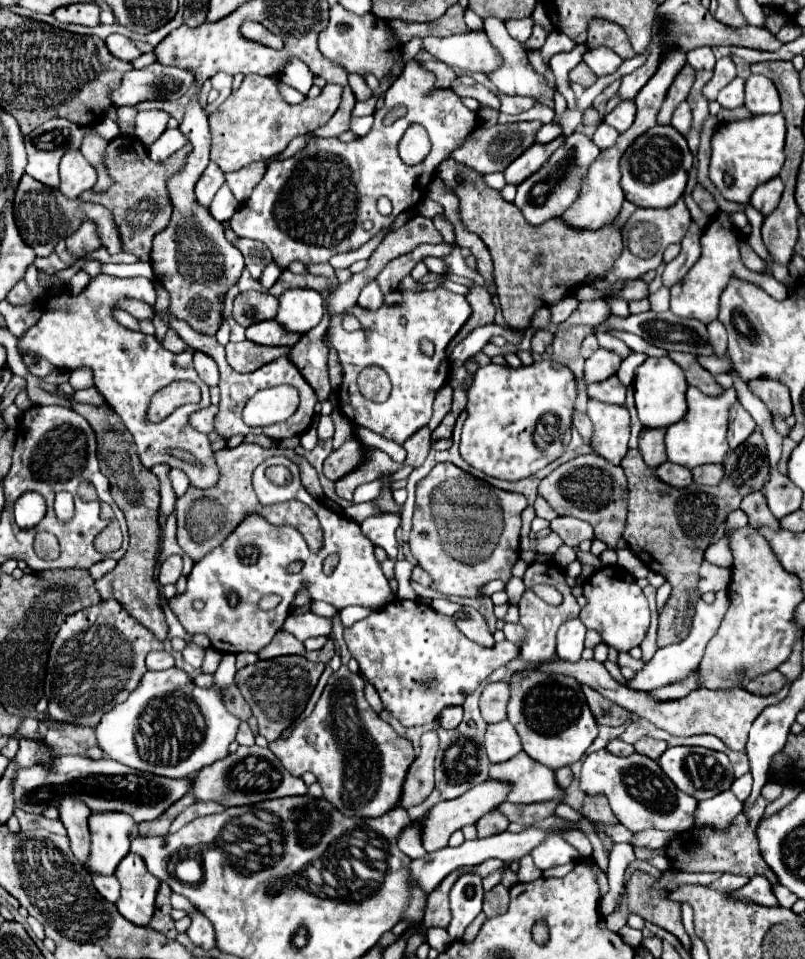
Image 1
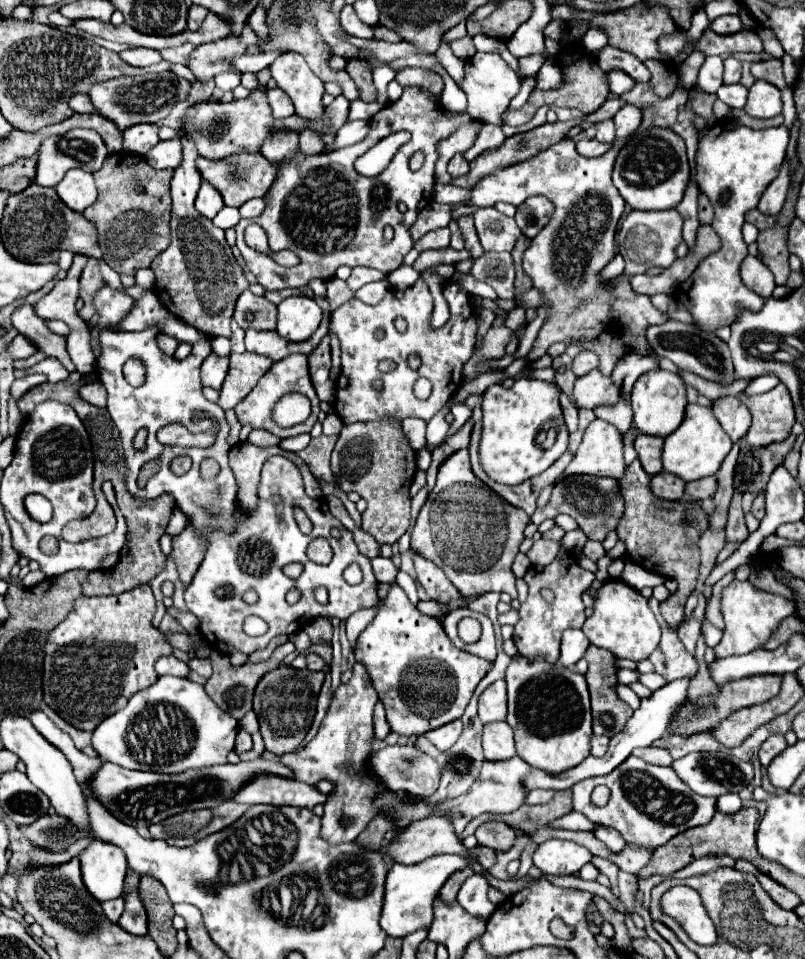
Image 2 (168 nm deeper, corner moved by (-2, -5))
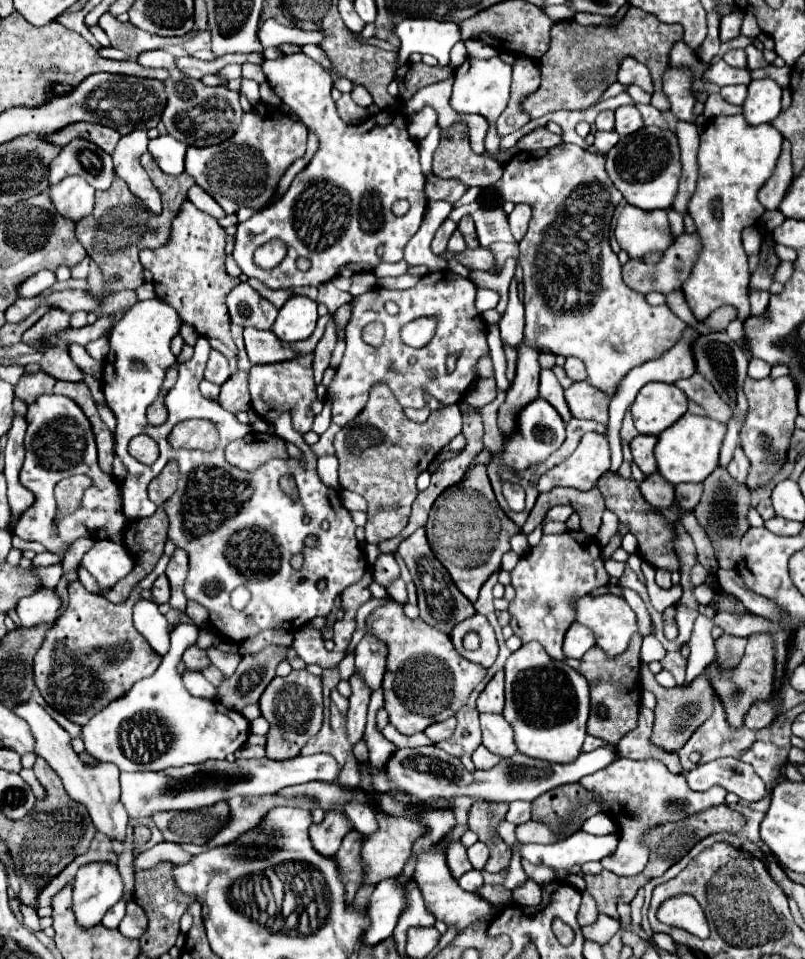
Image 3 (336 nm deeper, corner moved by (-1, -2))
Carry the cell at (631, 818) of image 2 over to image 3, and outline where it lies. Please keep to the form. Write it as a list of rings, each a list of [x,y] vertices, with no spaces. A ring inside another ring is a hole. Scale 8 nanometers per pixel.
[[[619,757],[611,761],[607,769],[601,769],[599,773],[591,773],[591,777],[583,777],[583,781],[579,783],[587,791],[595,793],[601,799],[605,811],[619,823],[619,831],[621,831],[619,849],[613,853],[613,857],[605,857],[601,861],[603,869],[613,871],[615,875],[635,875],[645,869],[649,853],[647,847],[639,843],[639,837],[647,827],[663,821],[679,821],[683,817],[689,817],[691,813],[717,807],[725,803],[725,795],[727,795],[727,791],[719,785],[703,793],[691,791],[683,773],[681,775],[669,773],[669,769],[657,759],[631,761]]]

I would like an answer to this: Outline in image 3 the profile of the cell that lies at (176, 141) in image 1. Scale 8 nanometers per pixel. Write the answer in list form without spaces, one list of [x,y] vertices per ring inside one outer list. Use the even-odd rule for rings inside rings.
[[[161,135],[149,141],[149,151],[155,157],[157,165],[169,175],[183,173],[183,159],[185,159],[185,145],[181,141],[171,139],[169,135]]]

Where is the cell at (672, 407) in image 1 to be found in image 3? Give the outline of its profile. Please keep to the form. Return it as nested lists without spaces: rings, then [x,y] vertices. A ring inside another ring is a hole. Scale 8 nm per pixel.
[[[651,383],[639,391],[631,413],[639,433],[659,435],[687,413],[687,397],[675,385]]]

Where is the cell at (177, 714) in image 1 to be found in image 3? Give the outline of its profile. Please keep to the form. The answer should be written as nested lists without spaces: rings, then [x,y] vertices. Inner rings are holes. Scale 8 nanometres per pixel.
[[[177,625],[171,633],[171,649],[157,671],[137,681],[129,693],[111,701],[81,727],[87,753],[99,761],[115,763],[121,771],[165,771],[169,767],[225,759],[247,741],[251,733],[249,721],[241,713],[223,707],[219,701],[193,697],[177,675],[175,665],[185,649],[195,645],[197,635],[199,629],[195,625]]]

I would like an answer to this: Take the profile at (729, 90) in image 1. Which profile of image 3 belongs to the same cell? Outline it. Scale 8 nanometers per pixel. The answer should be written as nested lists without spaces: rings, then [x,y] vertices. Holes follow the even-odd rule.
[[[729,85],[721,87],[721,97],[733,105],[741,105],[747,97],[747,87],[745,85]]]

